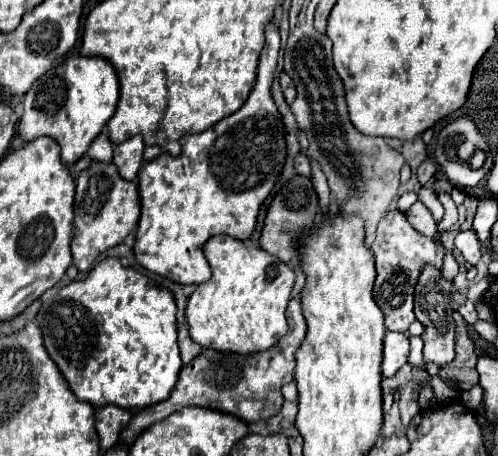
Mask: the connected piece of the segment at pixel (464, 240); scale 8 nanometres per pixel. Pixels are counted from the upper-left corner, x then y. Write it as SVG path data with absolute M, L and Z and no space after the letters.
M466 230L466 232L460 232L454 240L454 246L460 250L460 254L464 256L464 260L468 264L476 264L482 256L482 244L476 236L476 230Z

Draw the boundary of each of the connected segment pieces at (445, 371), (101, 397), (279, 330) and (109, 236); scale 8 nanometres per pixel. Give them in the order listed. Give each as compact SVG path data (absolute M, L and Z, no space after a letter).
M454 312L456 320L456 360L450 366L444 366L440 370L440 378L448 380L454 378L462 390L470 390L478 384L478 372L476 372L476 350L474 342L468 336L468 324L466 320Z
M106 258L106 260L98 262L88 272L88 276L84 280L74 280L68 286L60 288L54 298L48 298L42 304L42 308L40 308L38 316L36 316L36 322L38 322L38 326L40 326L42 334L44 334L44 346L46 346L48 354L50 354L50 358L56 362L56 366L60 368L64 378L68 380L72 392L82 402L90 402L92 406L120 404L120 408L140 410L140 408L146 408L146 406L152 406L156 402L166 400L170 396L176 380L178 380L178 374L180 374L180 368L182 368L182 360L180 360L180 350L178 350L178 344L176 344L176 300L174 300L174 294L168 288L152 286L144 274L136 272L132 266L122 266L120 258Z
M214 236L204 246L204 254L212 266L212 278L204 284L198 284L188 300L186 320L190 326L190 338L202 348L214 348L218 352L254 354L268 350L272 344L276 344L276 340L280 340L280 336L288 332L286 306L294 288L294 270L276 256L270 256L266 250L250 246L232 236Z
M92 160L90 168L82 170L76 180L76 208L74 208L76 234L72 240L74 264L80 272L88 272L96 258L116 244L120 244L130 232L136 230L136 220L140 216L140 196L138 184L128 182L118 174L114 162Z

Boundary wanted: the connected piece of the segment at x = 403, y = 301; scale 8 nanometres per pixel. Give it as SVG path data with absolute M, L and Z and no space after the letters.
M390 210L378 224L376 240L372 242L372 252L376 258L376 282L374 300L386 316L386 328L396 332L406 332L416 320L414 316L414 290L424 266L440 266L440 248L432 244L426 236L410 226L406 214L400 210Z

